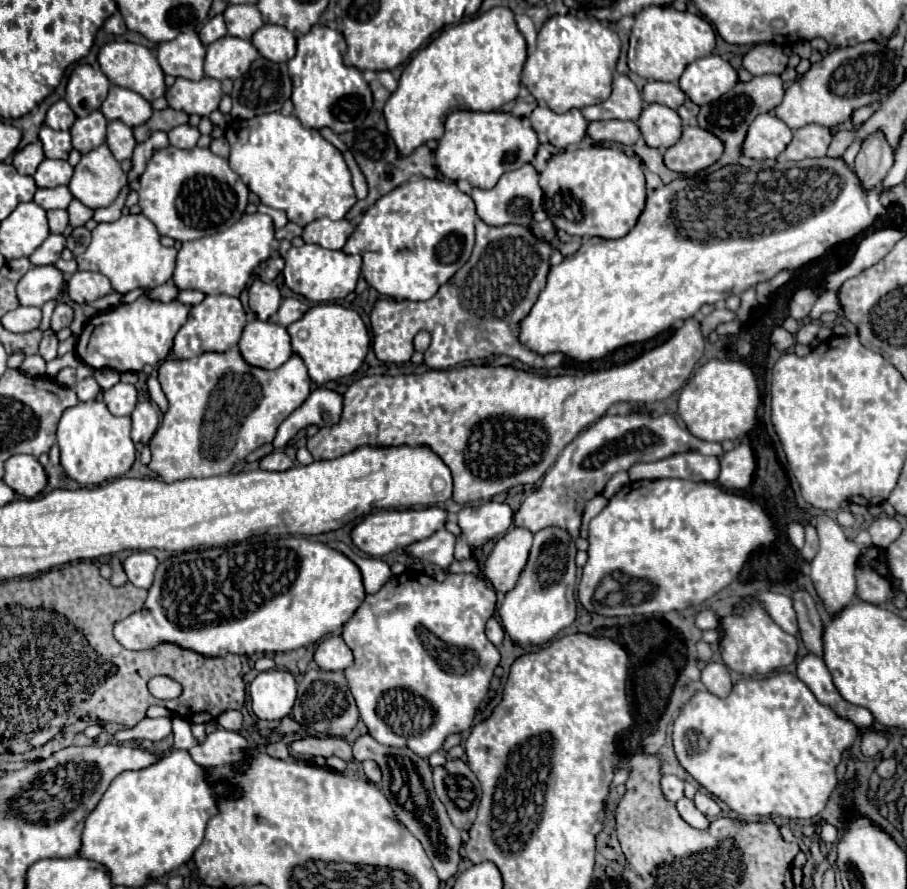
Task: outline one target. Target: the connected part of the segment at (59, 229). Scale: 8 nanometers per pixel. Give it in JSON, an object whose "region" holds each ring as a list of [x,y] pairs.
{"region":[[[48,210],[48,222],[50,222],[50,232],[62,234],[68,226],[68,212],[66,210]]]}

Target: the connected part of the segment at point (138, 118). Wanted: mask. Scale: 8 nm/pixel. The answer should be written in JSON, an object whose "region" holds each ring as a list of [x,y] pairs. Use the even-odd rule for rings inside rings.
{"region":[[[120,86],[110,88],[108,98],[104,100],[100,110],[106,116],[106,120],[122,120],[130,128],[146,124],[146,120],[154,112],[152,104],[146,98]]]}

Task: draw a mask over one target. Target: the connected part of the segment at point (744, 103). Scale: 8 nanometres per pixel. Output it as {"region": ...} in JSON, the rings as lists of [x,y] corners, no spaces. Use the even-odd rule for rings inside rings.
{"region":[[[766,74],[766,76],[756,76],[750,82],[738,82],[726,96],[704,104],[700,108],[698,114],[698,126],[710,134],[714,134],[718,140],[722,140],[724,144],[724,154],[732,158],[732,164],[740,164],[740,160],[744,158],[742,146],[744,146],[744,138],[748,132],[748,124],[762,112],[770,112],[774,110],[784,96],[784,88],[782,88],[782,80],[776,74]]]}

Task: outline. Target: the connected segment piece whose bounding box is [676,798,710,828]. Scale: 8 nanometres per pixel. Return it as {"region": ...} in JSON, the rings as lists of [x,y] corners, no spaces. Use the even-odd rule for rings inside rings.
{"region":[[[680,798],[680,800],[676,802],[676,808],[678,808],[678,814],[680,814],[690,826],[694,826],[694,828],[708,828],[710,822],[706,820],[706,816],[702,816],[702,812],[694,806],[692,800]]]}

